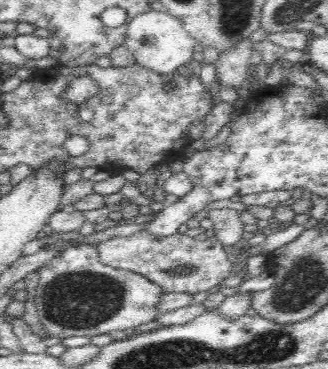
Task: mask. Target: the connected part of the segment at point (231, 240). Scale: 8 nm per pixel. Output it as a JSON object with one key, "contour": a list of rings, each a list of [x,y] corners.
{"contour":[[[217,209],[208,211],[208,224],[215,232],[215,239],[223,246],[235,245],[241,238],[246,236],[243,231],[244,223],[241,220],[241,213],[233,209]]]}

